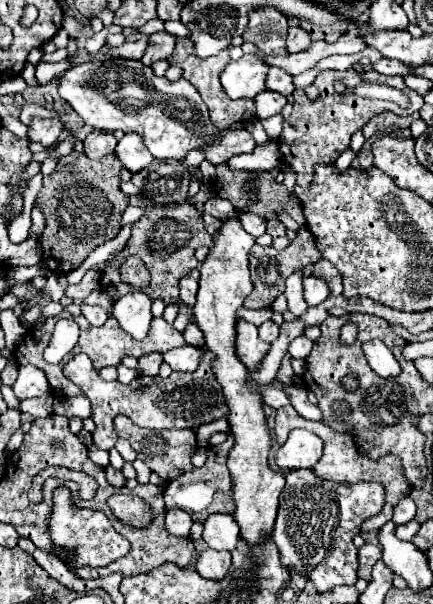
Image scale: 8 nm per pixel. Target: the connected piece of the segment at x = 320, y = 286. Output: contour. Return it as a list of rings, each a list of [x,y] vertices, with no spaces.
[[[312,274],[302,280],[302,288],[304,288],[304,300],[308,306],[318,306],[330,296],[328,284],[322,278],[316,278]]]

